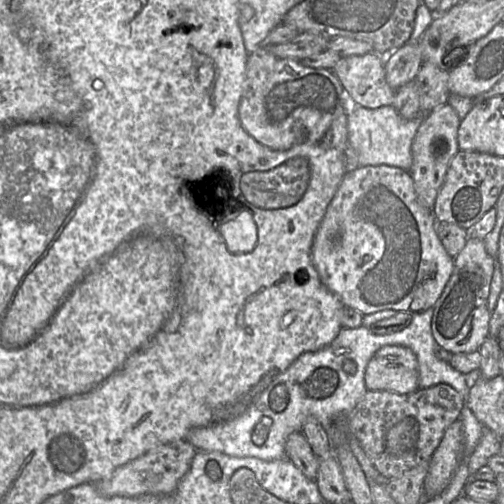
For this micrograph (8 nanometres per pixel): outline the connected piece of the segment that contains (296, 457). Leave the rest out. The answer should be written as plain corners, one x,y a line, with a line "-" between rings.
302,431
292,432
286,440
287,458
309,479
316,480
318,458

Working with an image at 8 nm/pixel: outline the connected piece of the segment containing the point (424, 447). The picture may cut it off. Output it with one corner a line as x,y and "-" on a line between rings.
445,383
409,394
368,390
347,415
347,423
376,470
389,482
413,468
429,467
446,429
458,419
464,405
463,396

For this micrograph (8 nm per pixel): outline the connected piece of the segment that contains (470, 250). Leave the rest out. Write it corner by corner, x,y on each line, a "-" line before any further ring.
468,237
461,252
454,258
454,269
441,296
434,305
431,330
436,343
451,354
470,353
477,351
488,337
491,313
488,309
490,285
495,267
495,258
490,256
484,239

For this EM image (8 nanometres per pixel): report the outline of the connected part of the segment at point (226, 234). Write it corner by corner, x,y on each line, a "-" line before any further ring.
240,209
229,221
221,224
220,233
232,253
248,253
257,243
257,225
249,209

